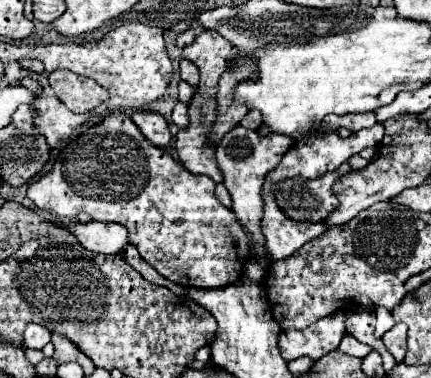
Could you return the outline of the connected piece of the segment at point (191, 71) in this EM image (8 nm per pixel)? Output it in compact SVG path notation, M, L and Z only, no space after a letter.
M186 59L180 61L180 77L186 83L190 83L192 87L198 87L198 83L200 83L200 71L198 71L198 67L194 63L186 61Z

